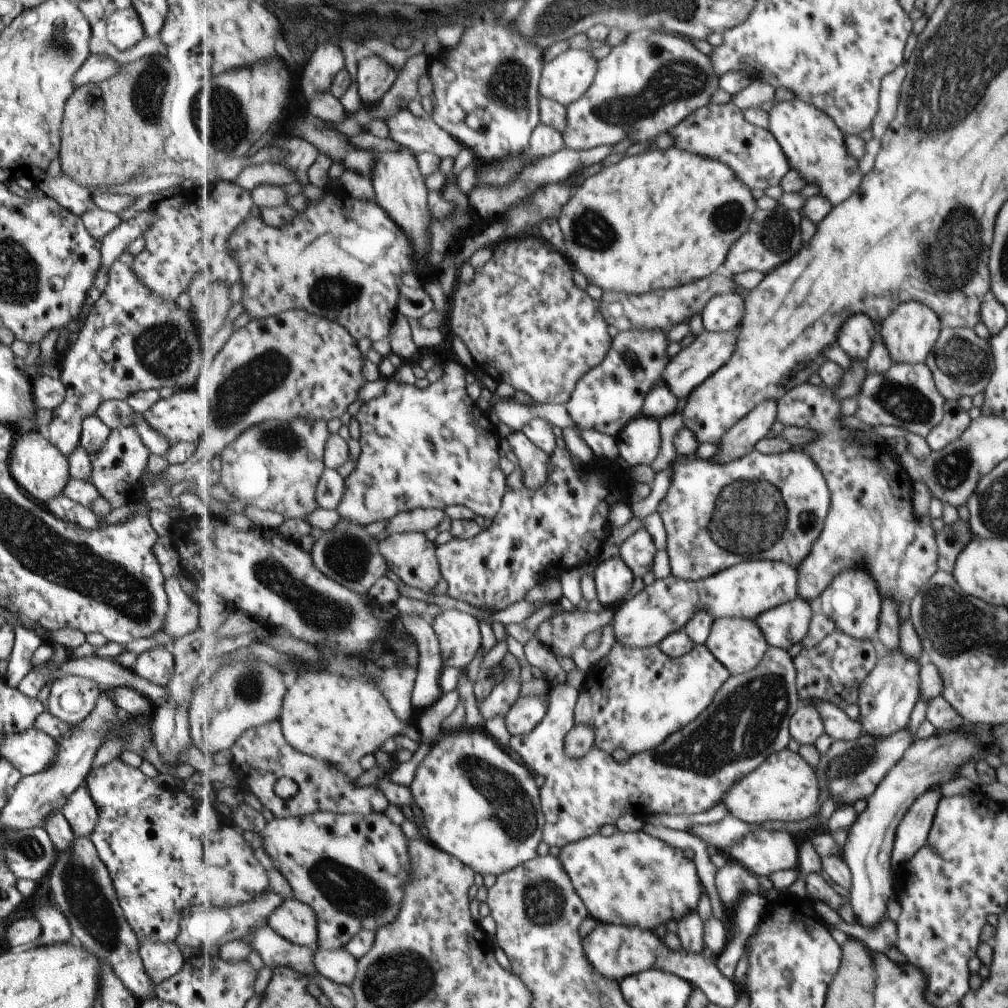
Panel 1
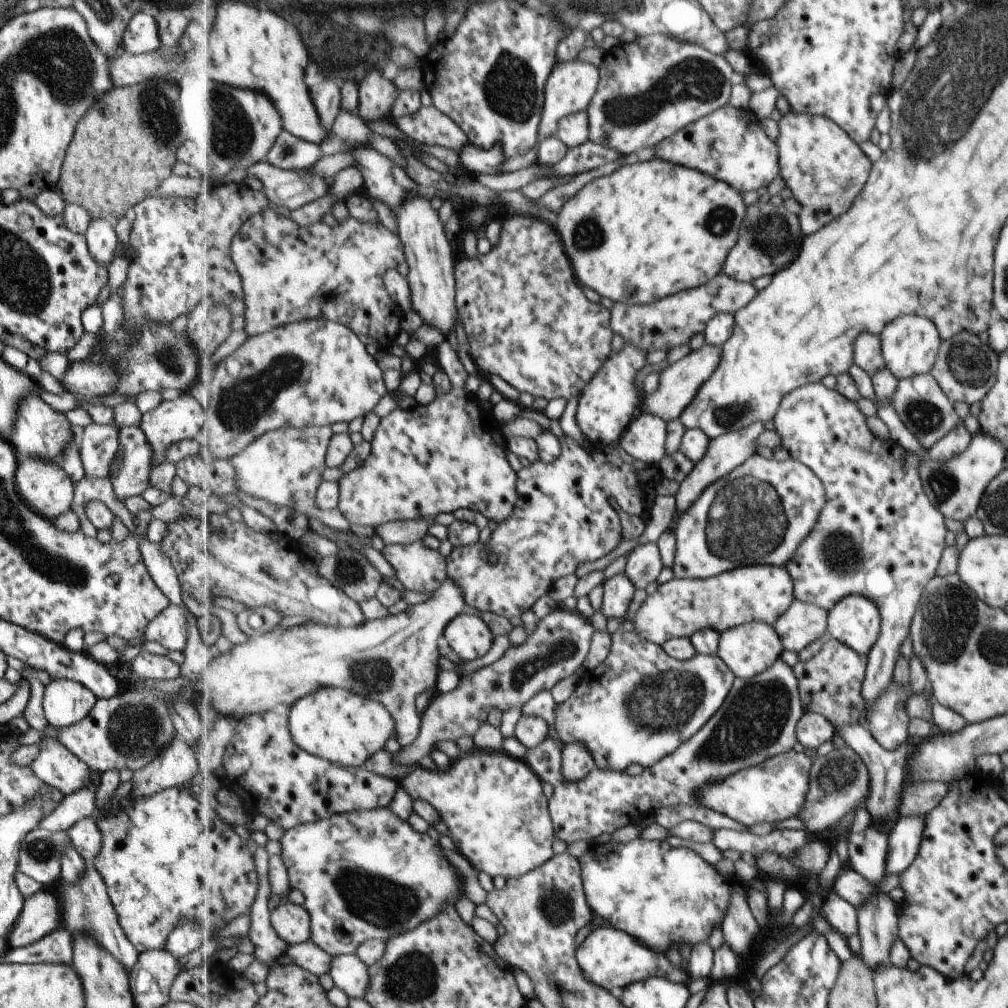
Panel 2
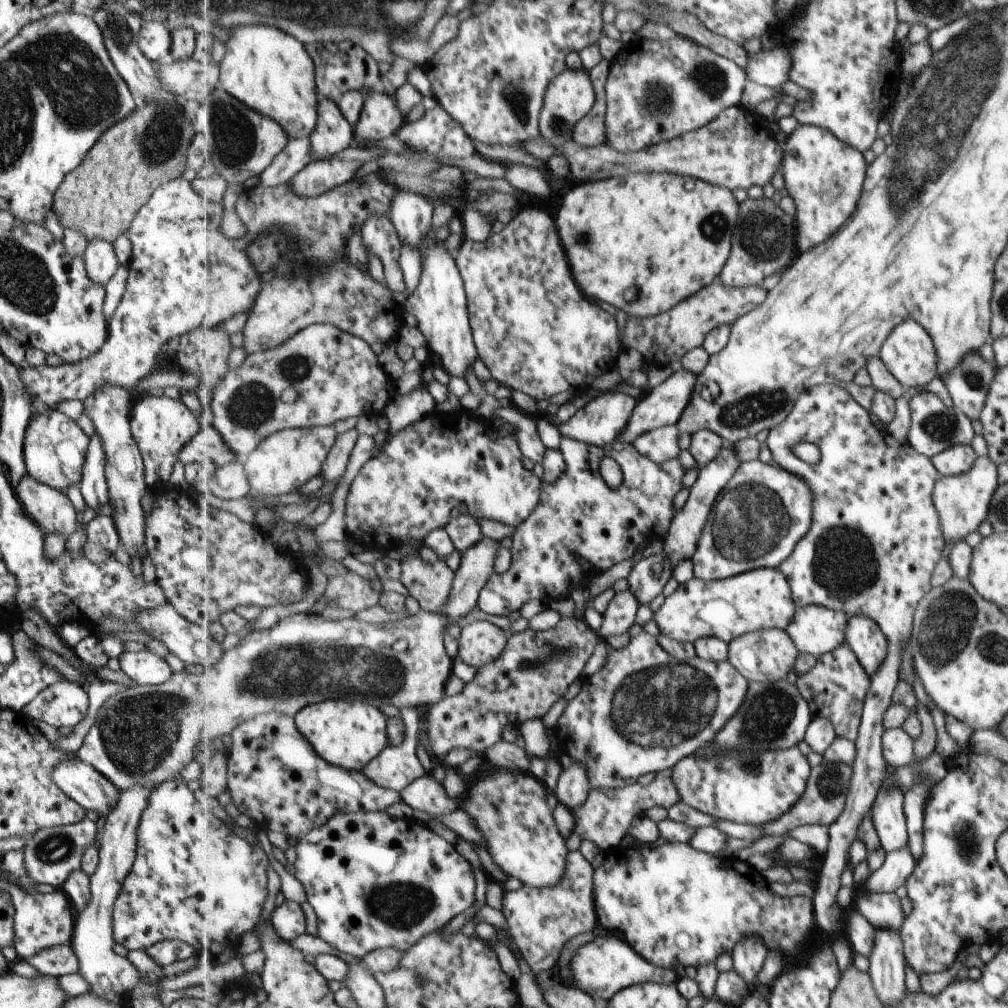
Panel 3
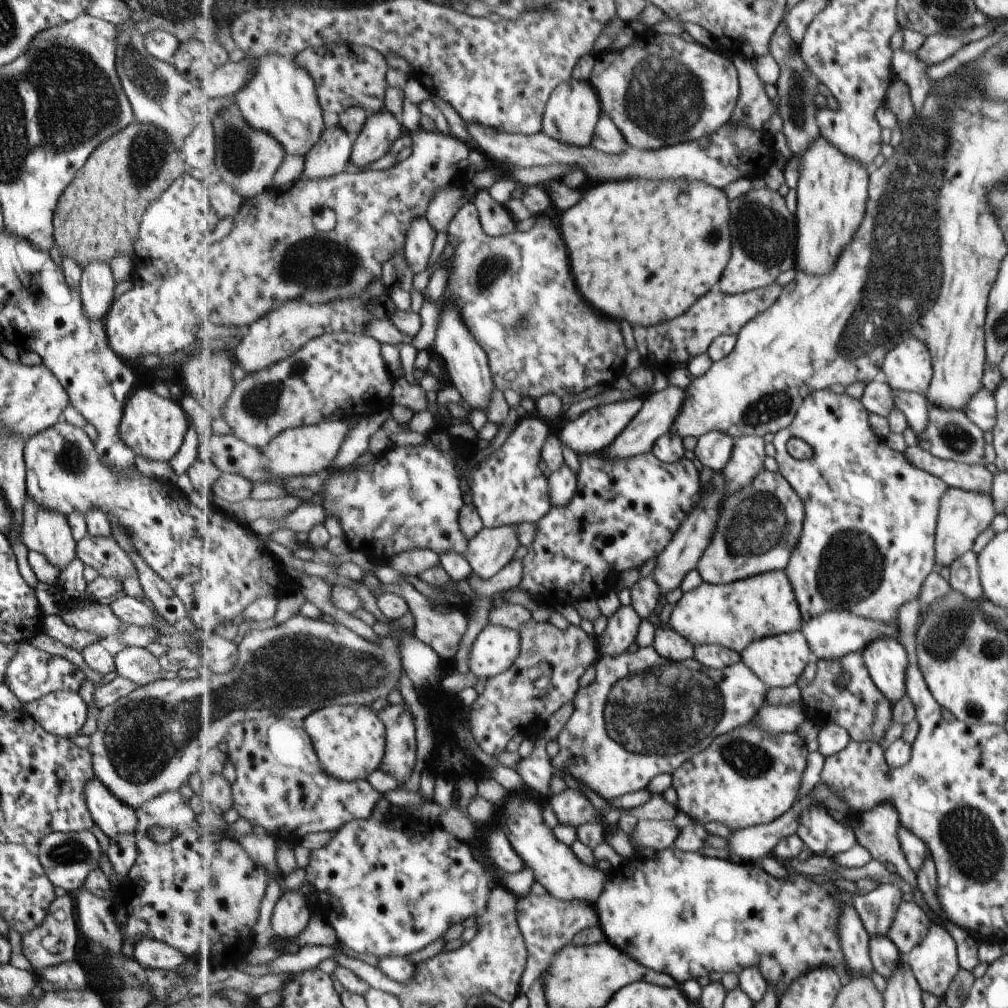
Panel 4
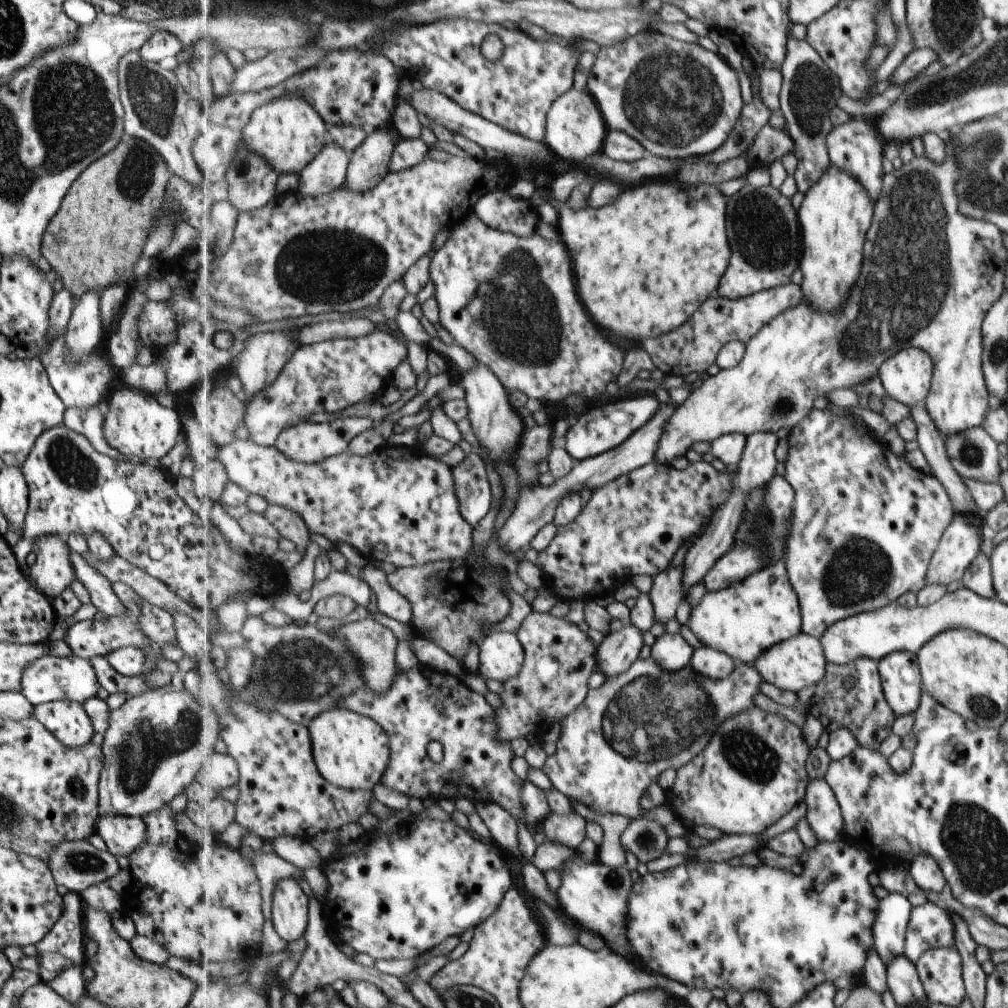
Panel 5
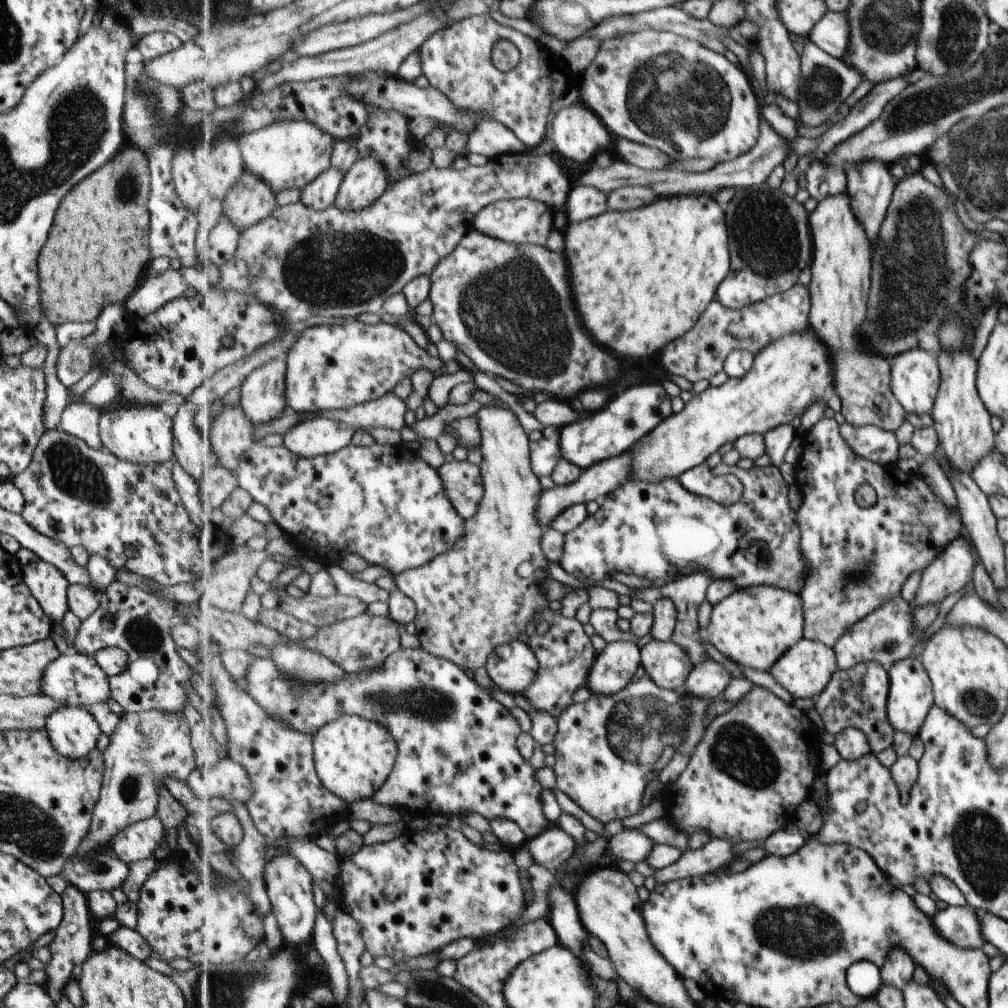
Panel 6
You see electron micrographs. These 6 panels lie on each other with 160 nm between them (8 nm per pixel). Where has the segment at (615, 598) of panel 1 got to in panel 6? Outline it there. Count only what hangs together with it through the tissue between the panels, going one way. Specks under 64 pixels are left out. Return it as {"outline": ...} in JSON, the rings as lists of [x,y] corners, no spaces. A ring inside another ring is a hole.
{"outline":[[[631,641],[609,642],[598,654],[588,680],[590,694],[615,695],[628,688],[642,666],[642,649]]]}

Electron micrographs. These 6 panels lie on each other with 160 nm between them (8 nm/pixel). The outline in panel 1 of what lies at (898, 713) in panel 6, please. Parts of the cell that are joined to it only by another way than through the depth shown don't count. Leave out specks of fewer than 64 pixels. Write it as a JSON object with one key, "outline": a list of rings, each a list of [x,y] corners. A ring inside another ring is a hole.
{"outline":[[[862,567],[843,571],[820,596],[822,612],[830,618],[835,628],[853,638],[867,641],[879,626],[881,596],[876,582]]]}

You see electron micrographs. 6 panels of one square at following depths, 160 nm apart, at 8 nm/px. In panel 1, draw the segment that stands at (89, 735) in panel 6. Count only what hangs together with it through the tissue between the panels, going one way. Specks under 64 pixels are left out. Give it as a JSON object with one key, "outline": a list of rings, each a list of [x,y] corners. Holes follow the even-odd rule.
{"outline":[[[65,675],[50,685],[45,708],[62,723],[74,725],[93,710],[100,692],[98,685],[88,678]]]}

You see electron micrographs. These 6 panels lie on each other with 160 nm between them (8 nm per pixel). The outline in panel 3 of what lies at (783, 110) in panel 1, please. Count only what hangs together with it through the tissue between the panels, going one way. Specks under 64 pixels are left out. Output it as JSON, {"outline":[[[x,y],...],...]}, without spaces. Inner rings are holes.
{"outline":[[[801,125],[785,142],[785,188],[796,206],[799,254],[827,242],[852,218],[860,203],[865,182],[865,156],[829,129]]]}

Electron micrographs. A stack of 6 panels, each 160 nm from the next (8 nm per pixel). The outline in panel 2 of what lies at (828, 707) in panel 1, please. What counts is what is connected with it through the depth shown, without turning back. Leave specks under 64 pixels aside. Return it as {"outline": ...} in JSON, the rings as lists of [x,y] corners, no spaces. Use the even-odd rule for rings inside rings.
{"outline":[[[863,722],[855,723],[845,727],[841,731],[837,730],[848,744],[857,754],[861,755],[861,758],[865,761],[865,768],[868,772],[868,791],[863,802],[863,806],[866,811],[870,814],[870,819],[872,823],[877,823],[880,821],[881,825],[885,825],[887,822],[893,823],[899,819],[899,814],[896,813],[898,810],[898,801],[900,800],[900,793],[902,792],[902,782],[904,779],[904,765],[906,764],[906,742],[903,743],[899,748],[894,751],[888,751],[881,748],[877,741],[871,736],[871,733],[867,730],[866,725]]]}

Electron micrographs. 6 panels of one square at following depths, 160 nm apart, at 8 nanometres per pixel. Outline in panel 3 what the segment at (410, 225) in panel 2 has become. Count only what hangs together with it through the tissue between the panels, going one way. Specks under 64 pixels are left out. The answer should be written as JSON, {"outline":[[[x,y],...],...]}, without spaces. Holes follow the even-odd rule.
{"outline":[[[434,229],[427,236],[427,240],[420,245],[417,249],[422,254],[422,277],[419,283],[417,292],[408,294],[405,310],[408,314],[411,314],[419,321],[419,328],[421,332],[427,337],[427,347],[433,354],[437,354],[442,360],[443,368],[450,376],[457,376],[461,378],[467,378],[469,372],[473,372],[473,366],[479,359],[480,353],[472,333],[472,325],[470,324],[470,316],[468,311],[468,293],[466,292],[466,286],[464,285],[464,278],[460,273],[460,268],[456,263],[456,254],[449,254],[442,244],[434,246],[431,242],[433,238]]]}

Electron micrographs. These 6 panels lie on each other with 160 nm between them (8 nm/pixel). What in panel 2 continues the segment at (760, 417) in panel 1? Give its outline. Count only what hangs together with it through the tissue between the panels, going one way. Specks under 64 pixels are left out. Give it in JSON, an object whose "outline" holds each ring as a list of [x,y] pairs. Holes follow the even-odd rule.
{"outline":[[[755,423],[739,432],[730,432],[729,434],[721,435],[717,439],[711,439],[707,454],[703,457],[703,460],[696,463],[693,472],[682,482],[676,493],[678,504],[676,520],[694,505],[694,501],[700,499],[706,488],[715,484],[720,478],[731,474],[737,467],[748,461],[755,454],[756,444],[765,431],[763,423]]]}

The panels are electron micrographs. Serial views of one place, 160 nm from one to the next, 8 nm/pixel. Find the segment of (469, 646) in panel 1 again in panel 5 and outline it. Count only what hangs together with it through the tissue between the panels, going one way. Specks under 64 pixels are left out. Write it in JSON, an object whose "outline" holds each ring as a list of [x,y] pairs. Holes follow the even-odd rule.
{"outline":[[[493,631],[480,644],[481,668],[477,668],[483,679],[492,678],[502,684],[516,677],[524,668],[526,652],[517,633]]]}

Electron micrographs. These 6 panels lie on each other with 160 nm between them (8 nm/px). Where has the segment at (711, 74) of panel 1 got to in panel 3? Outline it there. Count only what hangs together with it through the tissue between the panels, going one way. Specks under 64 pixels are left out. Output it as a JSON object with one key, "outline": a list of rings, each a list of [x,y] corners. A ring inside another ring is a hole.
{"outline":[[[676,36],[668,40],[636,39],[625,44],[611,63],[606,84],[608,111],[608,144],[613,148],[631,154],[653,145],[699,130],[715,120],[724,110],[739,107],[747,74],[734,60],[713,52],[696,40]]]}

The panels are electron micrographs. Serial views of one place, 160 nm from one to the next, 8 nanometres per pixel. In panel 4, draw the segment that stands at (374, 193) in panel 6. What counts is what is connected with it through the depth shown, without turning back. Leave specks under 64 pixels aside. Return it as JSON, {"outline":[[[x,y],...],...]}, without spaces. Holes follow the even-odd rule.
{"outline":[[[388,110],[368,117],[363,130],[354,137],[355,141],[350,158],[350,169],[369,169],[370,164],[382,159],[392,150],[393,143],[405,132],[405,126],[401,124],[401,121],[393,113],[389,113]]]}

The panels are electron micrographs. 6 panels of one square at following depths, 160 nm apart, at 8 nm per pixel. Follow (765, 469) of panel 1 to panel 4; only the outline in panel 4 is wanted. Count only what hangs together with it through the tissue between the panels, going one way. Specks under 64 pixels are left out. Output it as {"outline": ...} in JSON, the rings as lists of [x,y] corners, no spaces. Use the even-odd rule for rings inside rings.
{"outline":[[[763,470],[754,481],[723,502],[714,537],[697,570],[703,582],[724,585],[786,569],[804,532],[804,500],[780,472]]]}

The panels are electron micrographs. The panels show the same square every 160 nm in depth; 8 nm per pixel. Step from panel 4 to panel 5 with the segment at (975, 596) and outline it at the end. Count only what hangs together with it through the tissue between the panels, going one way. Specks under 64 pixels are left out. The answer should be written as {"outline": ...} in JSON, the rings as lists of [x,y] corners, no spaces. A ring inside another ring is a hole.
{"outline":[[[979,551],[978,555],[975,556],[971,564],[966,568],[959,583],[960,586],[972,590],[979,596],[988,599],[996,598],[992,587],[988,558],[981,551]]]}

